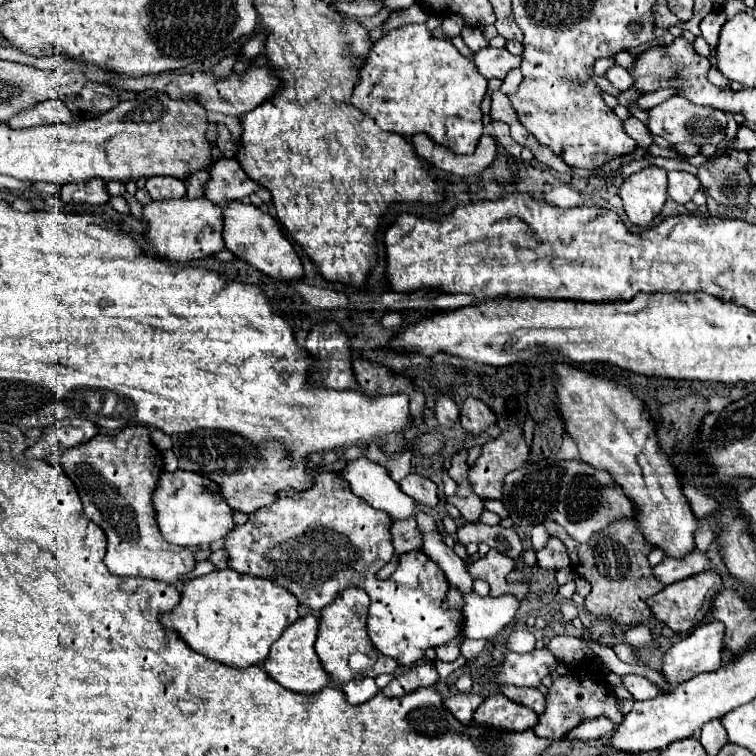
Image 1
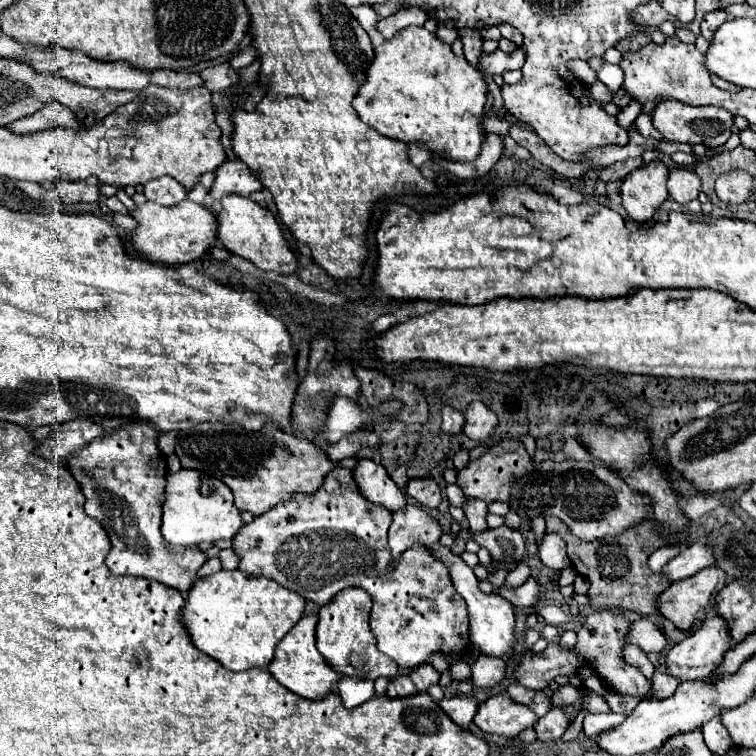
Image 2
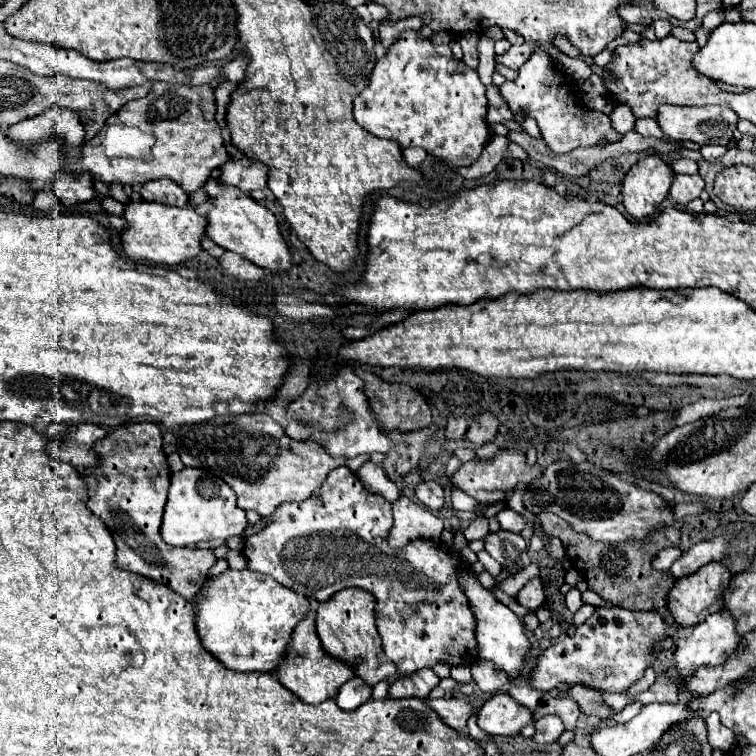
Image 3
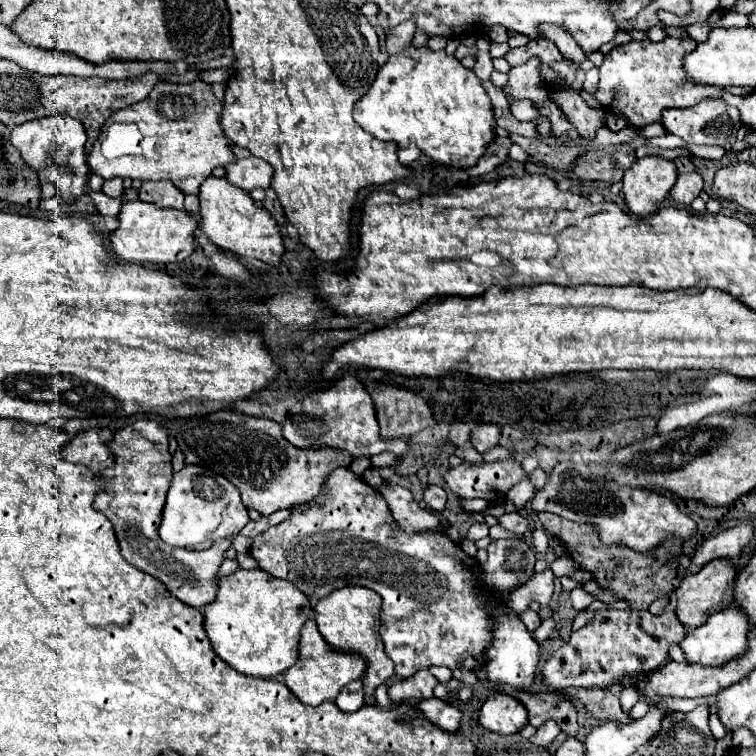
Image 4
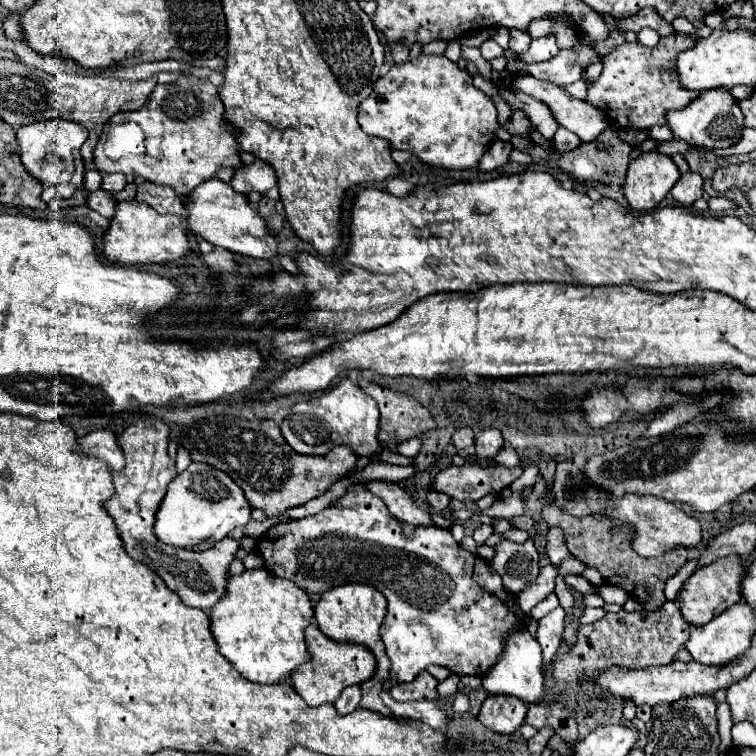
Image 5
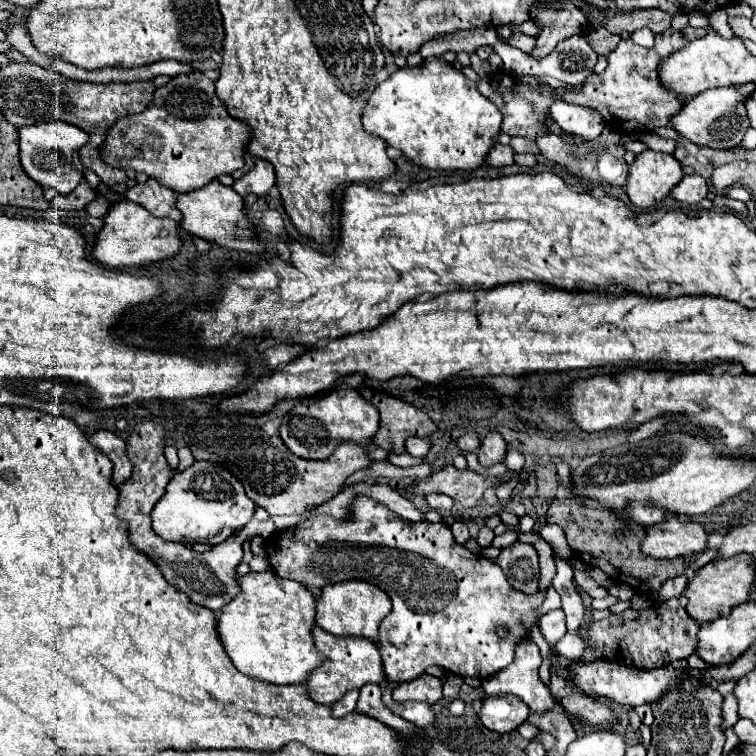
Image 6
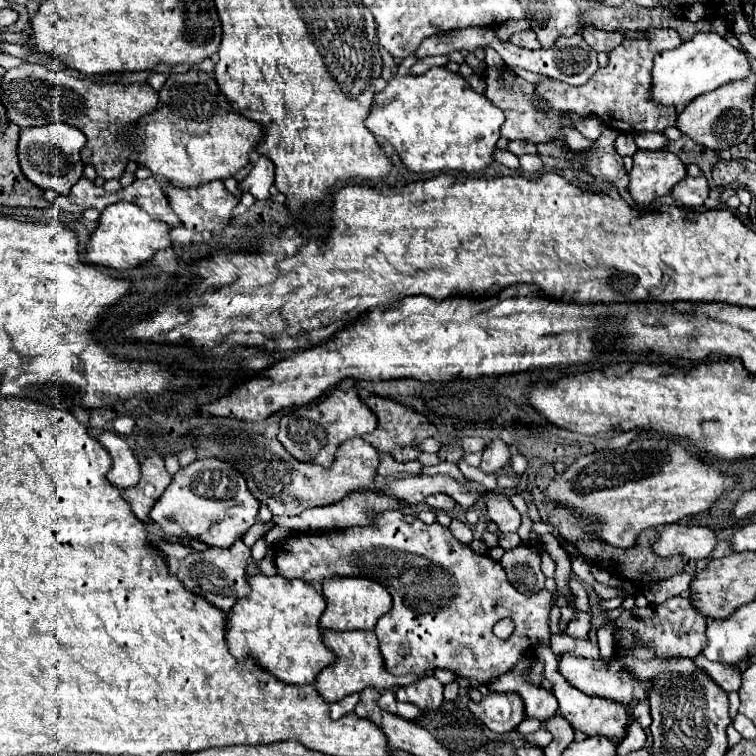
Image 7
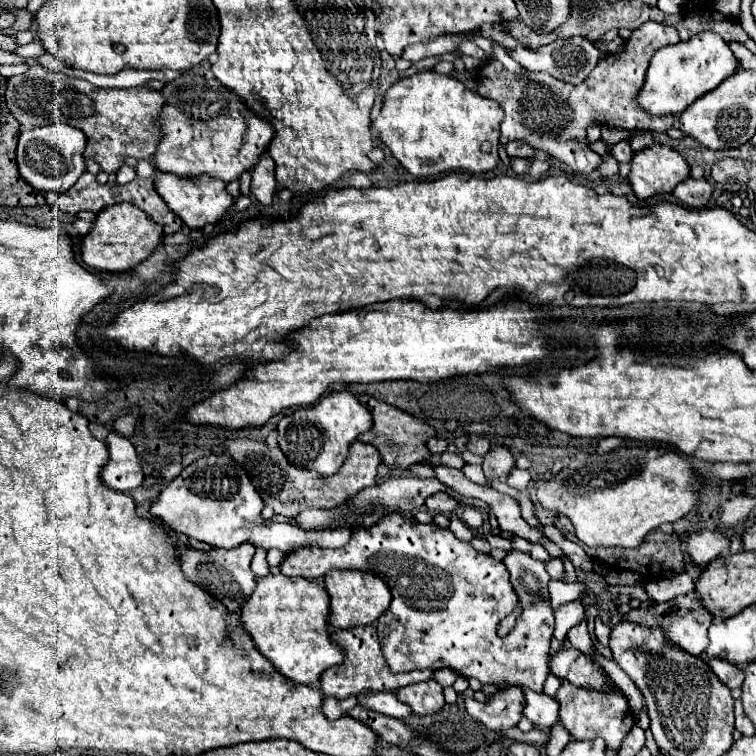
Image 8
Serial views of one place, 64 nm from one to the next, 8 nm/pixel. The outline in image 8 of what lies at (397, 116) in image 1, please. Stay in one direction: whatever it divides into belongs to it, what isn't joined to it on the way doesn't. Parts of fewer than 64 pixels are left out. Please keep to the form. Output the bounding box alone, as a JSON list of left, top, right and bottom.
[374,72,502,176]

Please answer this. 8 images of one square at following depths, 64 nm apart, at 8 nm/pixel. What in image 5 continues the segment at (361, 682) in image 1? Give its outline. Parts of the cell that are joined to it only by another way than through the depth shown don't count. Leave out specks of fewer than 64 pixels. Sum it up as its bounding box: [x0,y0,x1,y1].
[334,686,360,716]

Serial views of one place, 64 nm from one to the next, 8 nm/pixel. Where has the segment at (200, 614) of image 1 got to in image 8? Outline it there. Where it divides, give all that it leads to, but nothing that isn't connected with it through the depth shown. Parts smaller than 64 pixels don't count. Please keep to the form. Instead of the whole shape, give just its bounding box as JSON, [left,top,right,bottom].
[242,574,344,684]

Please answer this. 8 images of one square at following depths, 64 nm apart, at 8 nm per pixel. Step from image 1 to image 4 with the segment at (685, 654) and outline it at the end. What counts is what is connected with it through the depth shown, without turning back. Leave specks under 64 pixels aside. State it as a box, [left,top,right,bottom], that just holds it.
[680,606,750,666]

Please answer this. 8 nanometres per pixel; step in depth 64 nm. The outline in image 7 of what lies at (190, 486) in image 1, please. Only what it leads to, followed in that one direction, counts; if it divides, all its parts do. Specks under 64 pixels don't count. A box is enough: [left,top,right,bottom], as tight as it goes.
[150,458,260,548]

